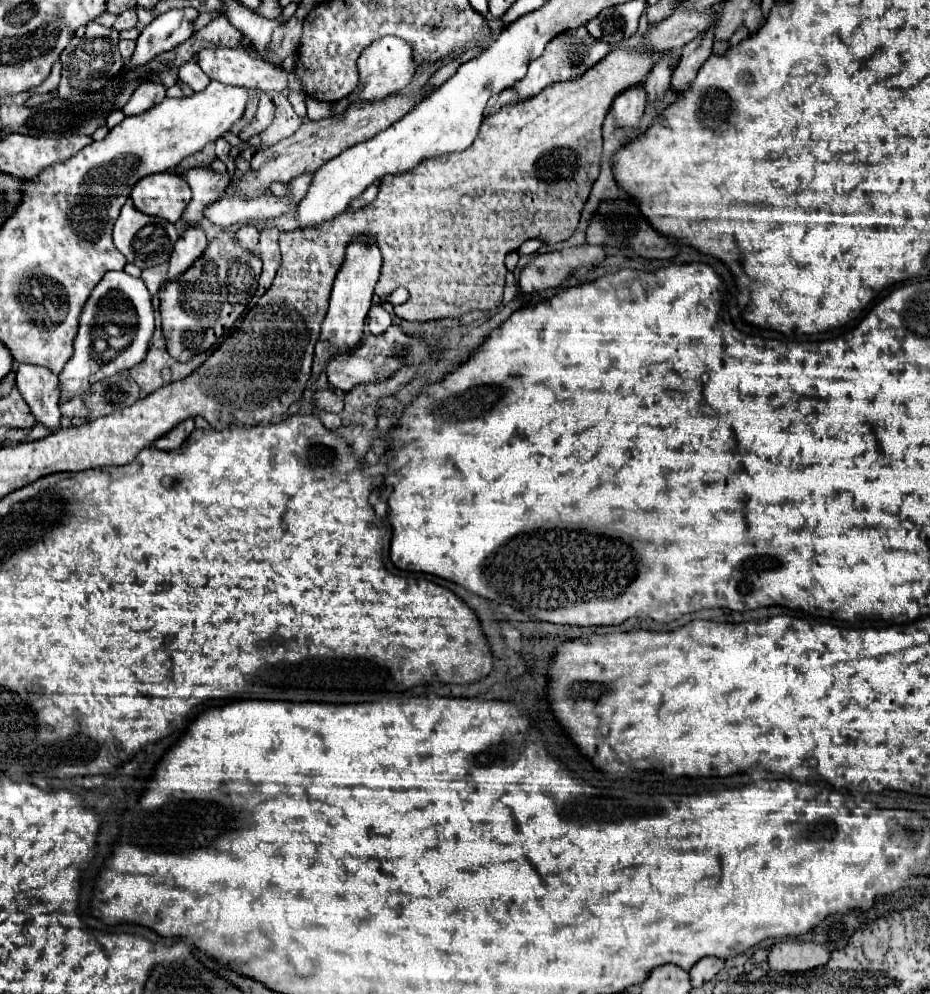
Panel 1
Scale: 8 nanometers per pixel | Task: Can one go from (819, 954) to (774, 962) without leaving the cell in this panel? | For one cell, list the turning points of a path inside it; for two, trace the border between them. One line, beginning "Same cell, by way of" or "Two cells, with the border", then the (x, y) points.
Same cell, by way of (796, 962)

